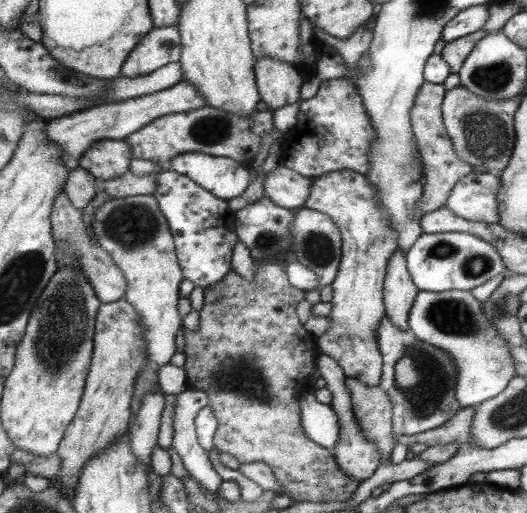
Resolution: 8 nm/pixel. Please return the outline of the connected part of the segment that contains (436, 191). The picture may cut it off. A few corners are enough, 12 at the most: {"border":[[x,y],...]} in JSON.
{"border":[[443,85],[421,87],[413,132],[427,175],[419,216],[444,208],[473,171],[444,129]]}

